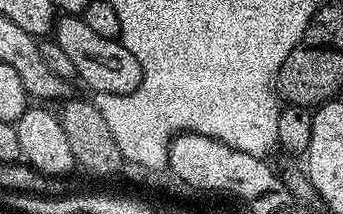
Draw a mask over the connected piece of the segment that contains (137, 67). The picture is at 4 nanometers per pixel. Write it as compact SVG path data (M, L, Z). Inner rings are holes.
M82 16L60 17L55 24L53 41L61 44L61 48L69 55L78 81L96 90L99 96L128 94L141 84L143 73L141 64L137 64L137 56L133 56L133 52L129 52L129 48L125 48L119 38L106 38L93 32Z

